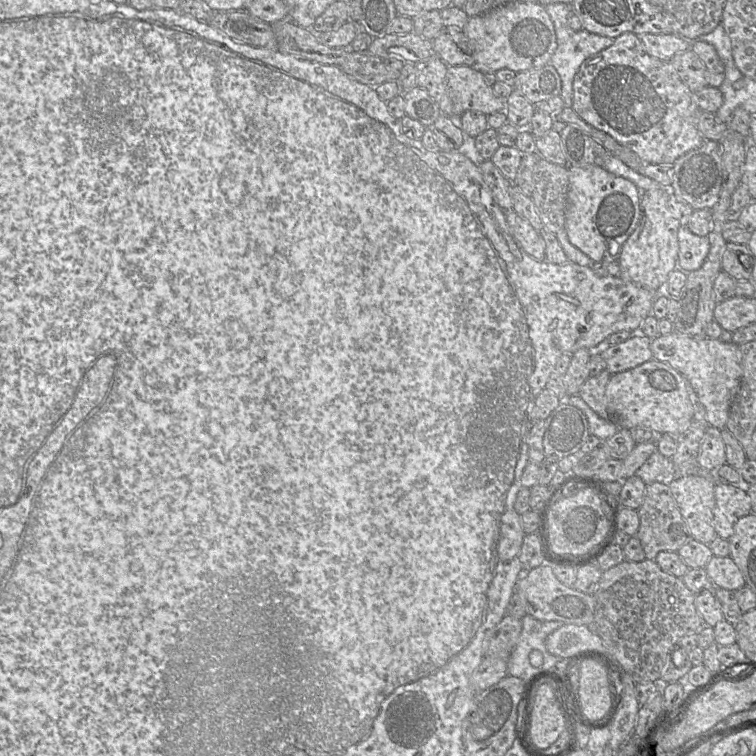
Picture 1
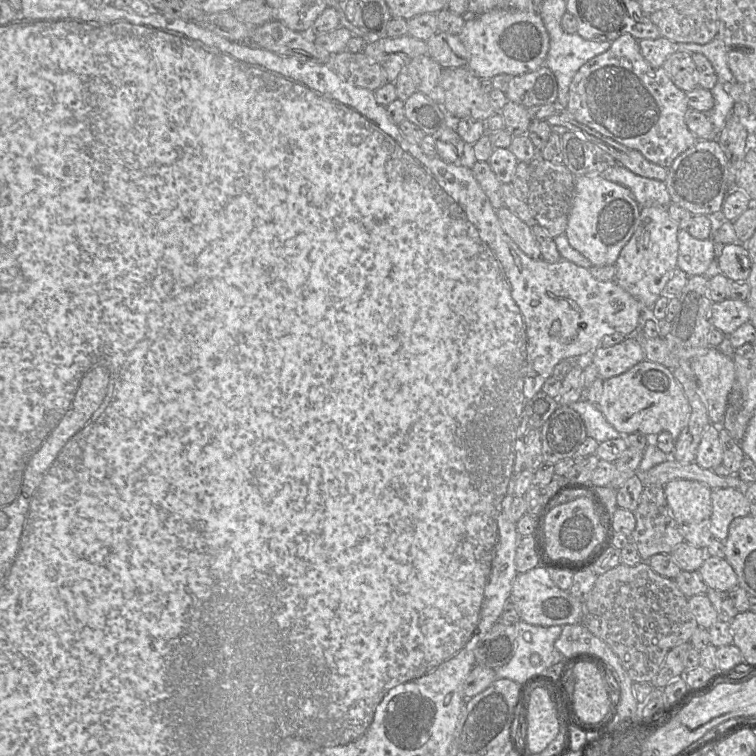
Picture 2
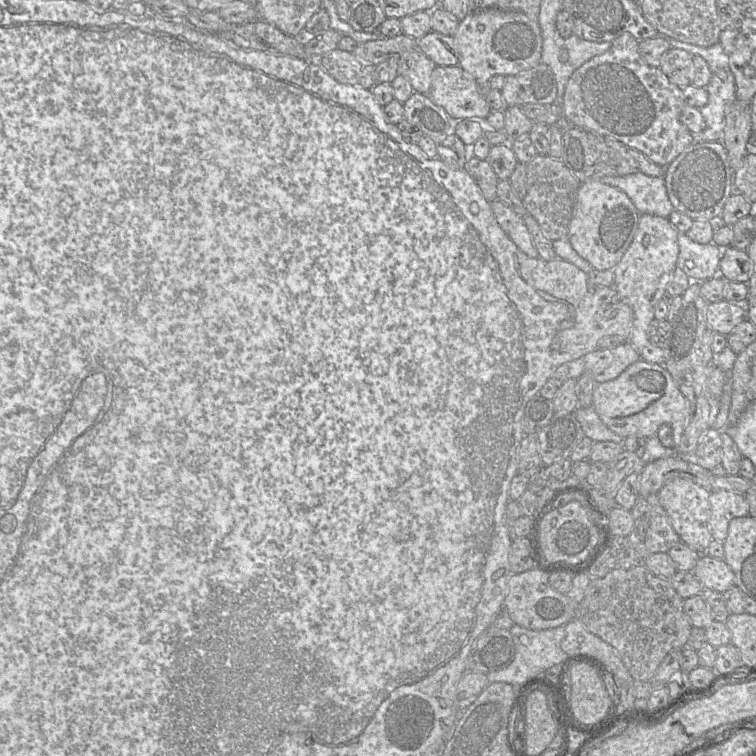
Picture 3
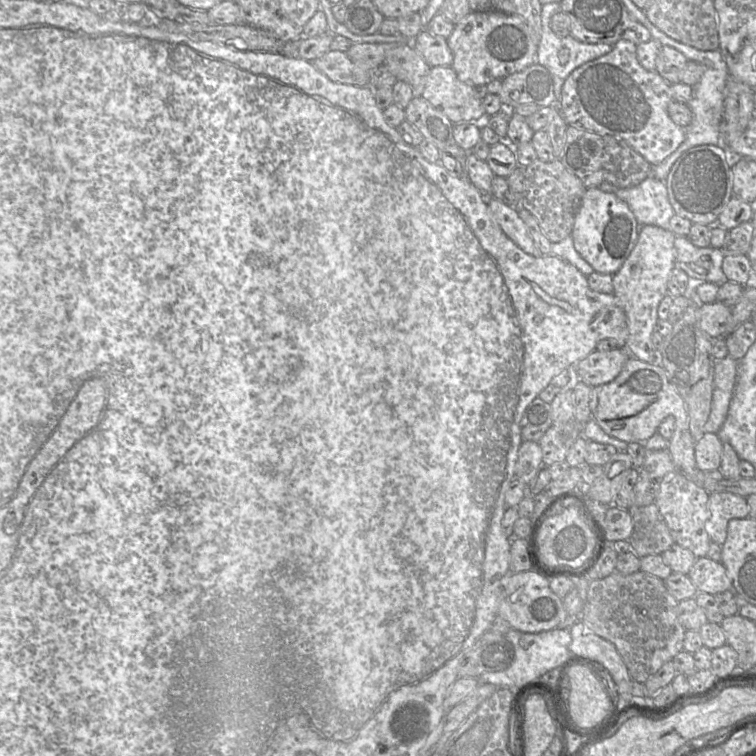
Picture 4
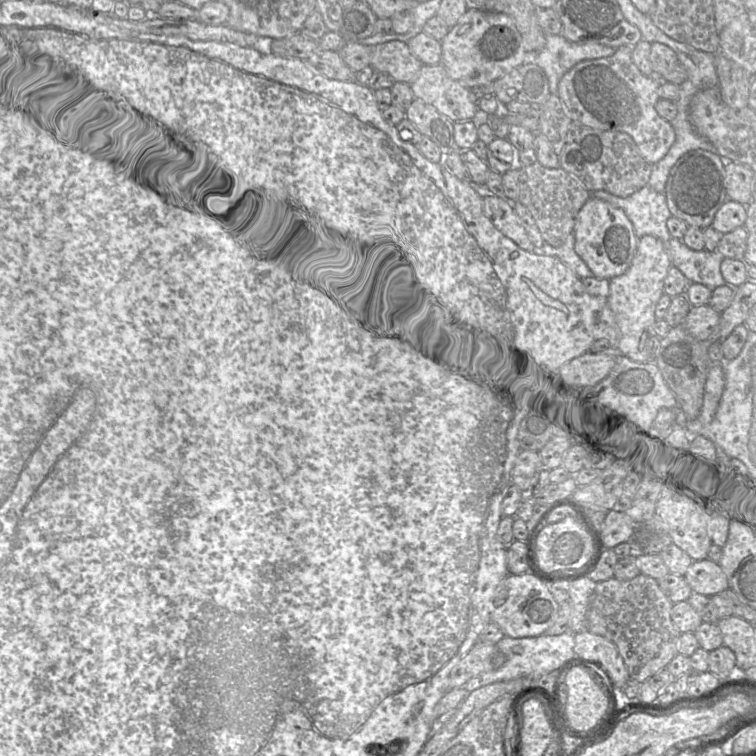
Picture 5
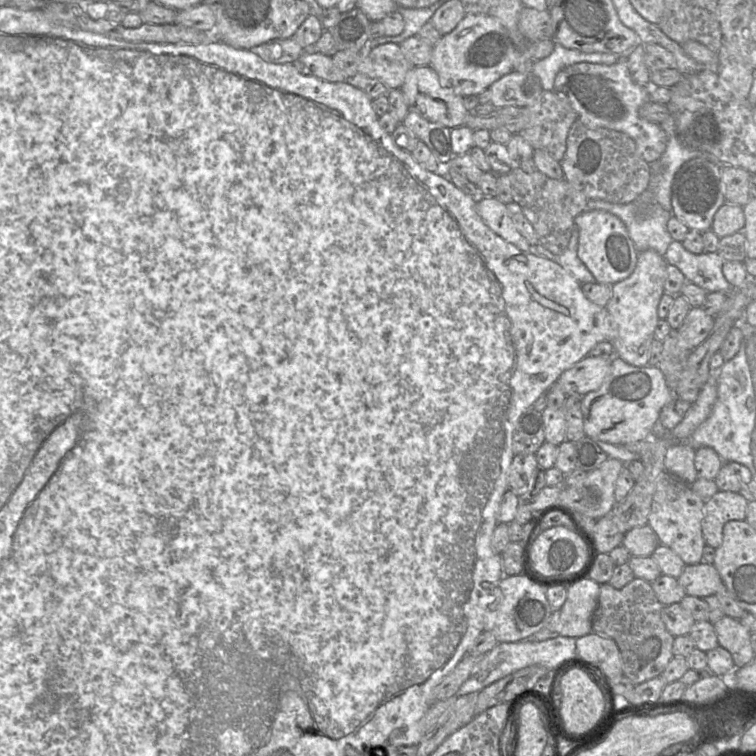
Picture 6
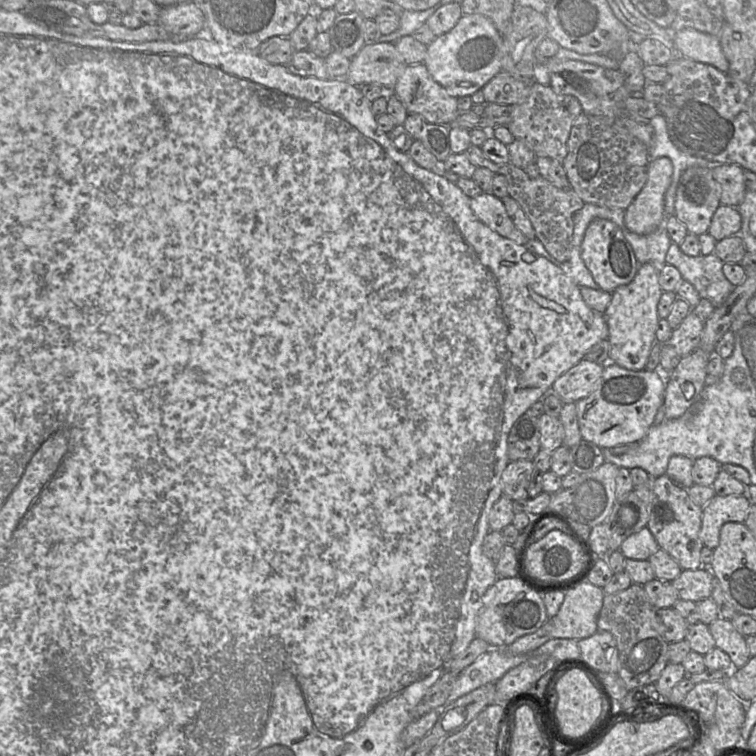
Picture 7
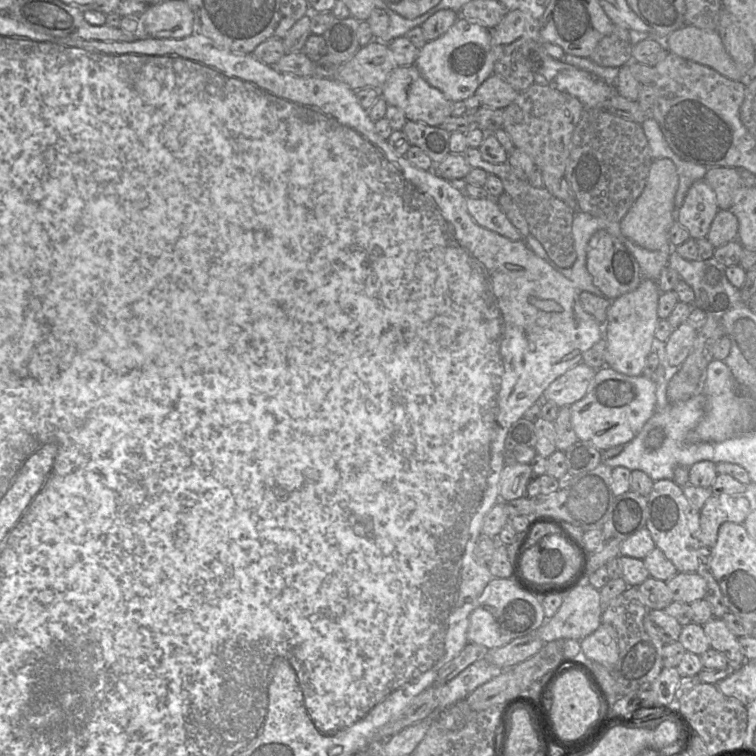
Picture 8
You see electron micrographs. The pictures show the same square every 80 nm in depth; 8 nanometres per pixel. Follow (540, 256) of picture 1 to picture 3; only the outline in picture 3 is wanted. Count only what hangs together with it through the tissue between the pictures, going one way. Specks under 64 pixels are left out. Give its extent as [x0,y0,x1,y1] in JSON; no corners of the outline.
[490,200,539,258]

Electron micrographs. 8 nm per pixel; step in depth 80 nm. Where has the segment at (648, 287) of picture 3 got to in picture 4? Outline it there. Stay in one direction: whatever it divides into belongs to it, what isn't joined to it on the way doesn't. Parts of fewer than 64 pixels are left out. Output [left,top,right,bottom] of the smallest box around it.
[613,225,676,366]

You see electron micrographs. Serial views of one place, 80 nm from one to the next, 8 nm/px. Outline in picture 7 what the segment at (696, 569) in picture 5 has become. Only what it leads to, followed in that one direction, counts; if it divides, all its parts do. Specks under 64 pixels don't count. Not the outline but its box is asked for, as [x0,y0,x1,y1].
[671,567,713,602]

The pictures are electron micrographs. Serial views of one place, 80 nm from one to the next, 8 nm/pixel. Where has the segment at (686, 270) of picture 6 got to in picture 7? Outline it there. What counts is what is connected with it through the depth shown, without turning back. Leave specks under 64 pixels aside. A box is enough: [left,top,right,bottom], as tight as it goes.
[665,242,735,308]

